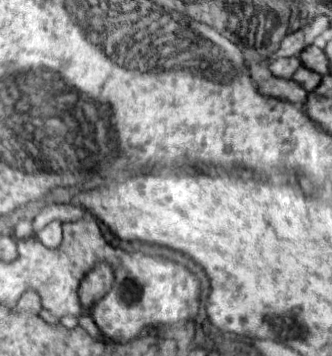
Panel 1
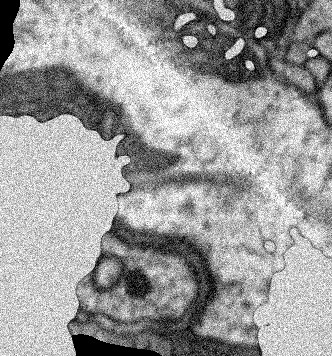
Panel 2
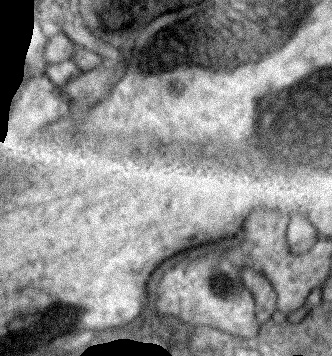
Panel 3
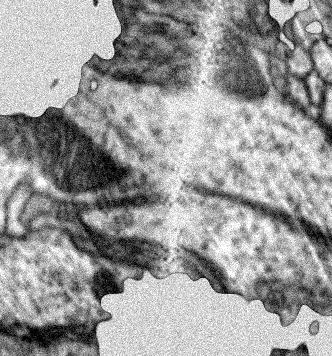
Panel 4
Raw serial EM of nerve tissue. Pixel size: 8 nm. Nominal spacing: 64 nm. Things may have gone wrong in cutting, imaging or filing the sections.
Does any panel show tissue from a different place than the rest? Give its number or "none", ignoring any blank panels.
none

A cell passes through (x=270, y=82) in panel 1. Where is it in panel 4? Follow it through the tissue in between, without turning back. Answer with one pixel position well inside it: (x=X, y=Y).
(x=297, y=90)

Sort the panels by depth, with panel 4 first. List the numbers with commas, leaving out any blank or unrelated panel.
4, 2, 1, 3

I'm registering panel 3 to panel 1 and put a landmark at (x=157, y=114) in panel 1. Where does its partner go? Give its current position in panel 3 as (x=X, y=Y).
(x=209, y=108)

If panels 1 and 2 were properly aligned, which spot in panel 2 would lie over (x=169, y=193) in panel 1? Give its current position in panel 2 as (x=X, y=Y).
(x=193, y=194)

